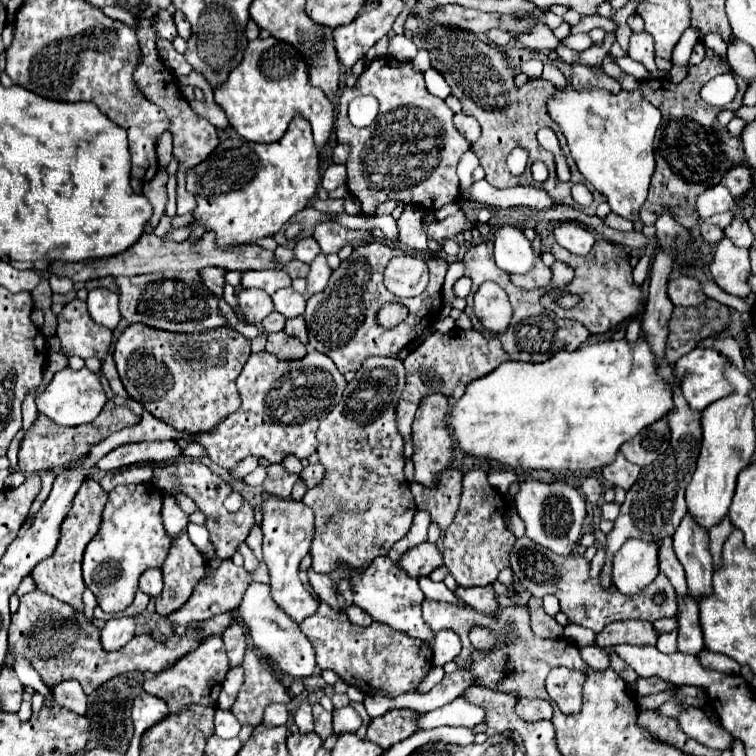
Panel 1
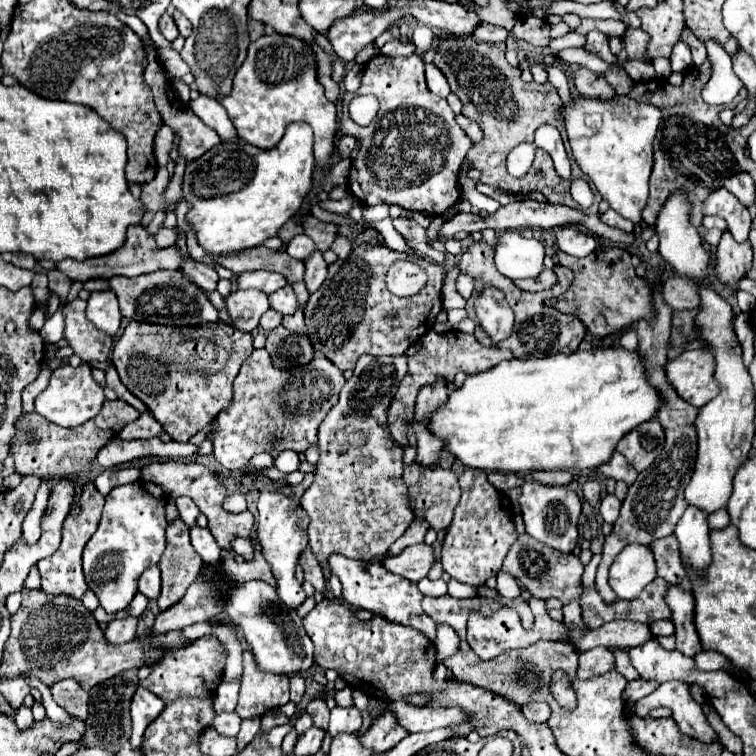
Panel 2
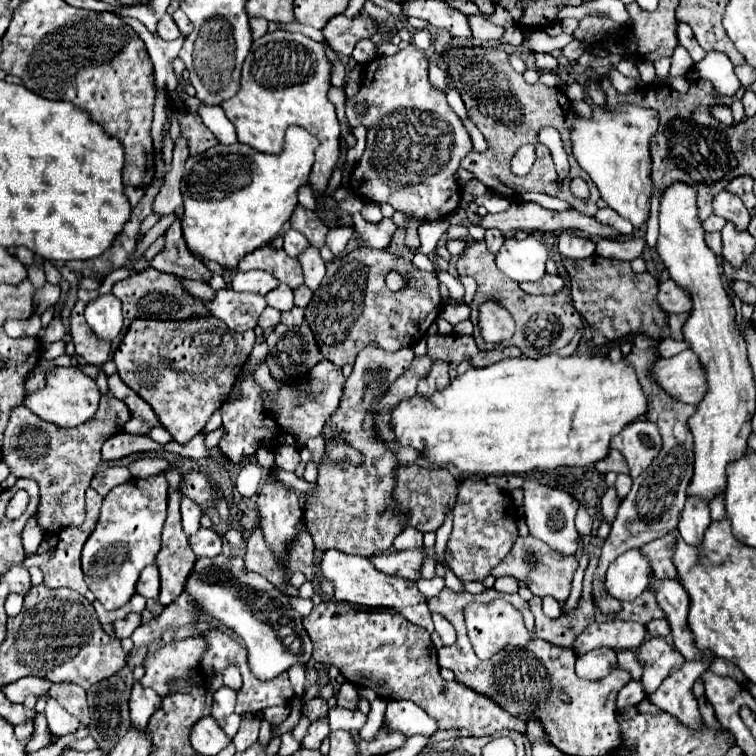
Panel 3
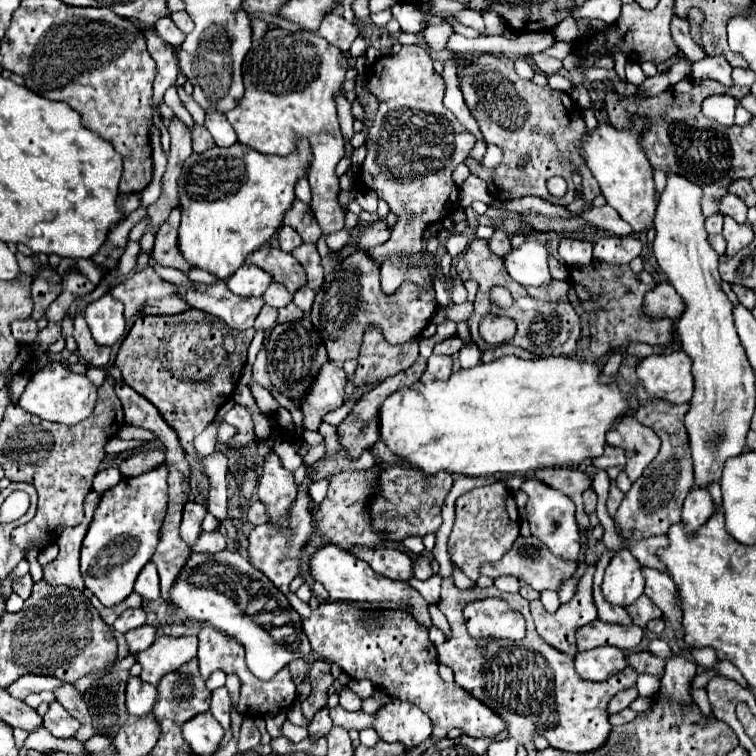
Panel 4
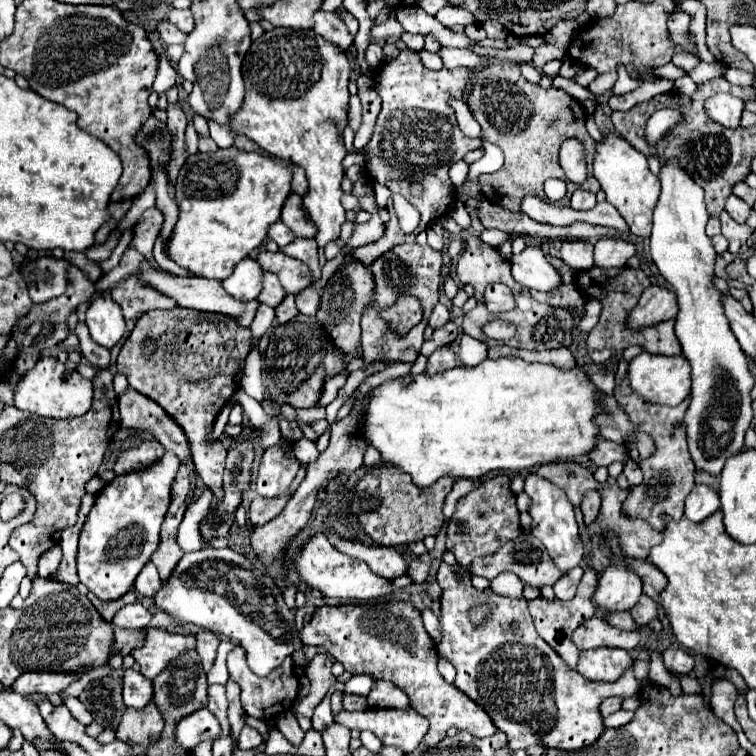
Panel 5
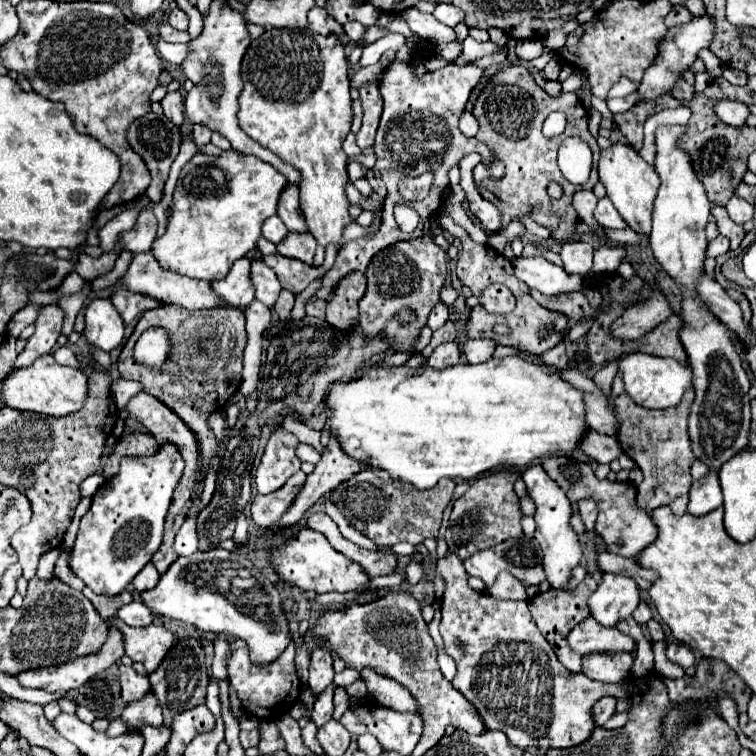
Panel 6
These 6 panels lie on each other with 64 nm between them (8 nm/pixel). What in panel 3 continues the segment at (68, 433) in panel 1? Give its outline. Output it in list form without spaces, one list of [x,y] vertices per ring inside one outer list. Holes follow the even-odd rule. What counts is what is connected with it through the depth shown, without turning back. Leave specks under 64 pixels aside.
[[[112,392],[104,394],[100,400],[100,408],[92,420],[76,426],[76,428],[60,428],[52,422],[40,420],[36,414],[32,414],[26,406],[14,408],[6,436],[4,436],[4,462],[10,466],[12,474],[16,478],[32,478],[40,484],[40,510],[38,510],[38,522],[44,530],[44,534],[58,534],[66,524],[82,524],[84,522],[84,492],[90,486],[90,480],[96,474],[96,468],[100,464],[100,446],[114,434],[122,432],[124,424],[132,418],[128,406],[122,400],[114,400]]]

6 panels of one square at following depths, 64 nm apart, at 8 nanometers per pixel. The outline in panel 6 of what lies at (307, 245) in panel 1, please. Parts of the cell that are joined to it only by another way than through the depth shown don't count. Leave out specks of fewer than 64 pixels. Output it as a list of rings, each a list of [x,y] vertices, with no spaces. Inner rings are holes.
[[[272,216],[272,218],[268,218],[268,220],[264,222],[264,228],[262,228],[262,234],[264,234],[264,238],[268,238],[270,242],[278,244],[278,242],[282,242],[282,240],[286,238],[288,230],[286,230],[284,222],[282,222],[282,220],[278,218],[278,216]]]

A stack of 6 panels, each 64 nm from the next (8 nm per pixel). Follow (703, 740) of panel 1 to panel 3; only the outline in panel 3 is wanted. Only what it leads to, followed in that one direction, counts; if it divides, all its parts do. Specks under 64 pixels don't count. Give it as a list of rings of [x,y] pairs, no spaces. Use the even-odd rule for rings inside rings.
[[[708,660],[686,662],[684,668],[680,668],[680,672],[672,672],[672,676],[668,676],[668,680],[664,680],[660,688],[648,696],[648,700],[656,704],[660,710],[672,714],[678,722],[682,722],[690,730],[698,732],[704,720],[700,716],[698,702],[692,694],[692,684],[708,668],[710,668]]]

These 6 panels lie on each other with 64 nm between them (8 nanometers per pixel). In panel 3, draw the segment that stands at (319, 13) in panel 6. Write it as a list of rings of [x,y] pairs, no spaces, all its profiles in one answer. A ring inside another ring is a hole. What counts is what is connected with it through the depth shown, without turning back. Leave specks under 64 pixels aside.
[[[334,16],[326,26],[324,26],[324,38],[326,42],[332,46],[332,50],[340,56],[350,58],[352,50],[356,46],[358,40],[362,38],[370,38],[380,30],[380,22],[372,20],[370,16],[354,16],[354,18],[346,18],[346,16]]]

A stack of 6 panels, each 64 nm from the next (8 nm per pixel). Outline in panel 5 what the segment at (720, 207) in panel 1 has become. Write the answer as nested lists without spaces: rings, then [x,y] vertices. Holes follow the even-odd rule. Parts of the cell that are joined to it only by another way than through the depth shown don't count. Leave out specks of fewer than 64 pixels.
[[[734,194],[726,200],[724,210],[726,210],[738,224],[744,224],[746,218],[748,218],[748,214],[750,214],[750,206],[748,206],[744,200],[740,200],[738,196],[734,196]]]

